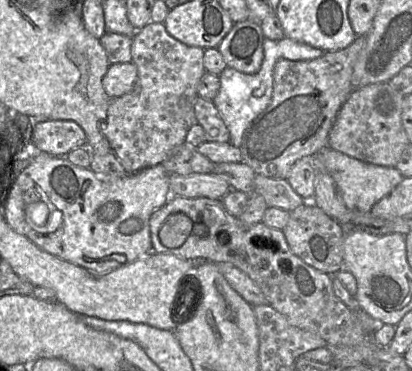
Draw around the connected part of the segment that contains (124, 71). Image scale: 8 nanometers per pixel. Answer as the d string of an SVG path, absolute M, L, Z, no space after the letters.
M133 62L109 65L102 79L102 87L110 98L130 93L138 81L137 67Z

